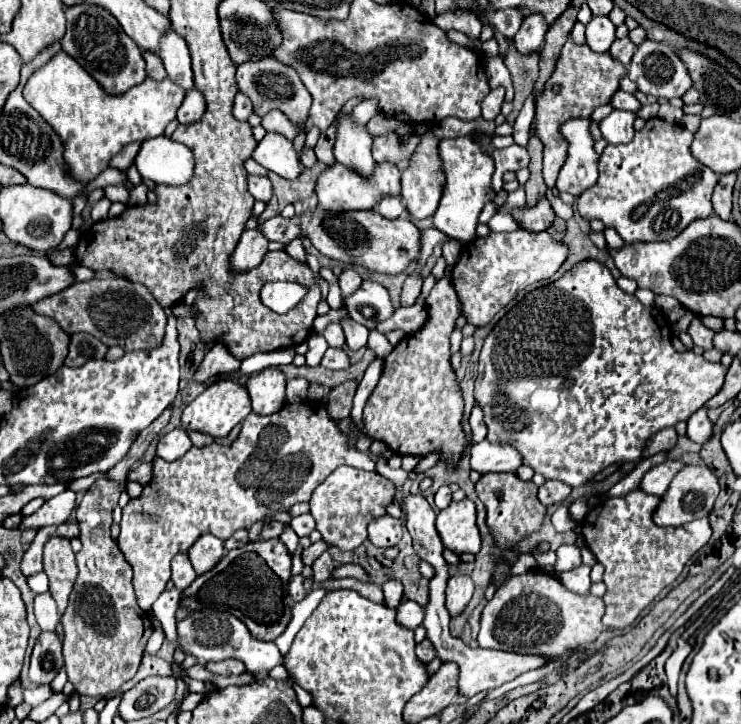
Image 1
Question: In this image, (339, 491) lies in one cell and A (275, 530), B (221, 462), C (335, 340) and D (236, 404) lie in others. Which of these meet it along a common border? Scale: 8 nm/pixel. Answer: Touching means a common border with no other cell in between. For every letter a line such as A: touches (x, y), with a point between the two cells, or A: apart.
A: apart
B: touches (334, 470)
C: apart
D: apart

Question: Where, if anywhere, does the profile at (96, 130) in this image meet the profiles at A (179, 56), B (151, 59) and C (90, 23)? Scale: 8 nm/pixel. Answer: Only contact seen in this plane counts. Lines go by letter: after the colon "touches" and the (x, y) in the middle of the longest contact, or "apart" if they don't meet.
A: touches (177, 84)
B: touches (156, 79)
C: touches (96, 80)

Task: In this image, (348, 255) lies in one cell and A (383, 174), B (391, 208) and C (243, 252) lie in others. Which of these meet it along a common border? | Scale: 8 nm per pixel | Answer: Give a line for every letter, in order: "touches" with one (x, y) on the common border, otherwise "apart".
A: touches (344, 211)
B: touches (386, 217)
C: touches (265, 236)

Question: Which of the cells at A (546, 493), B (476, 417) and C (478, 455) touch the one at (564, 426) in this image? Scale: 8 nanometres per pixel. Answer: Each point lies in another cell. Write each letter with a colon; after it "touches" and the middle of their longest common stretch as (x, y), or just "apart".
A: touches (561, 481)
B: touches (483, 417)
C: touches (509, 445)

